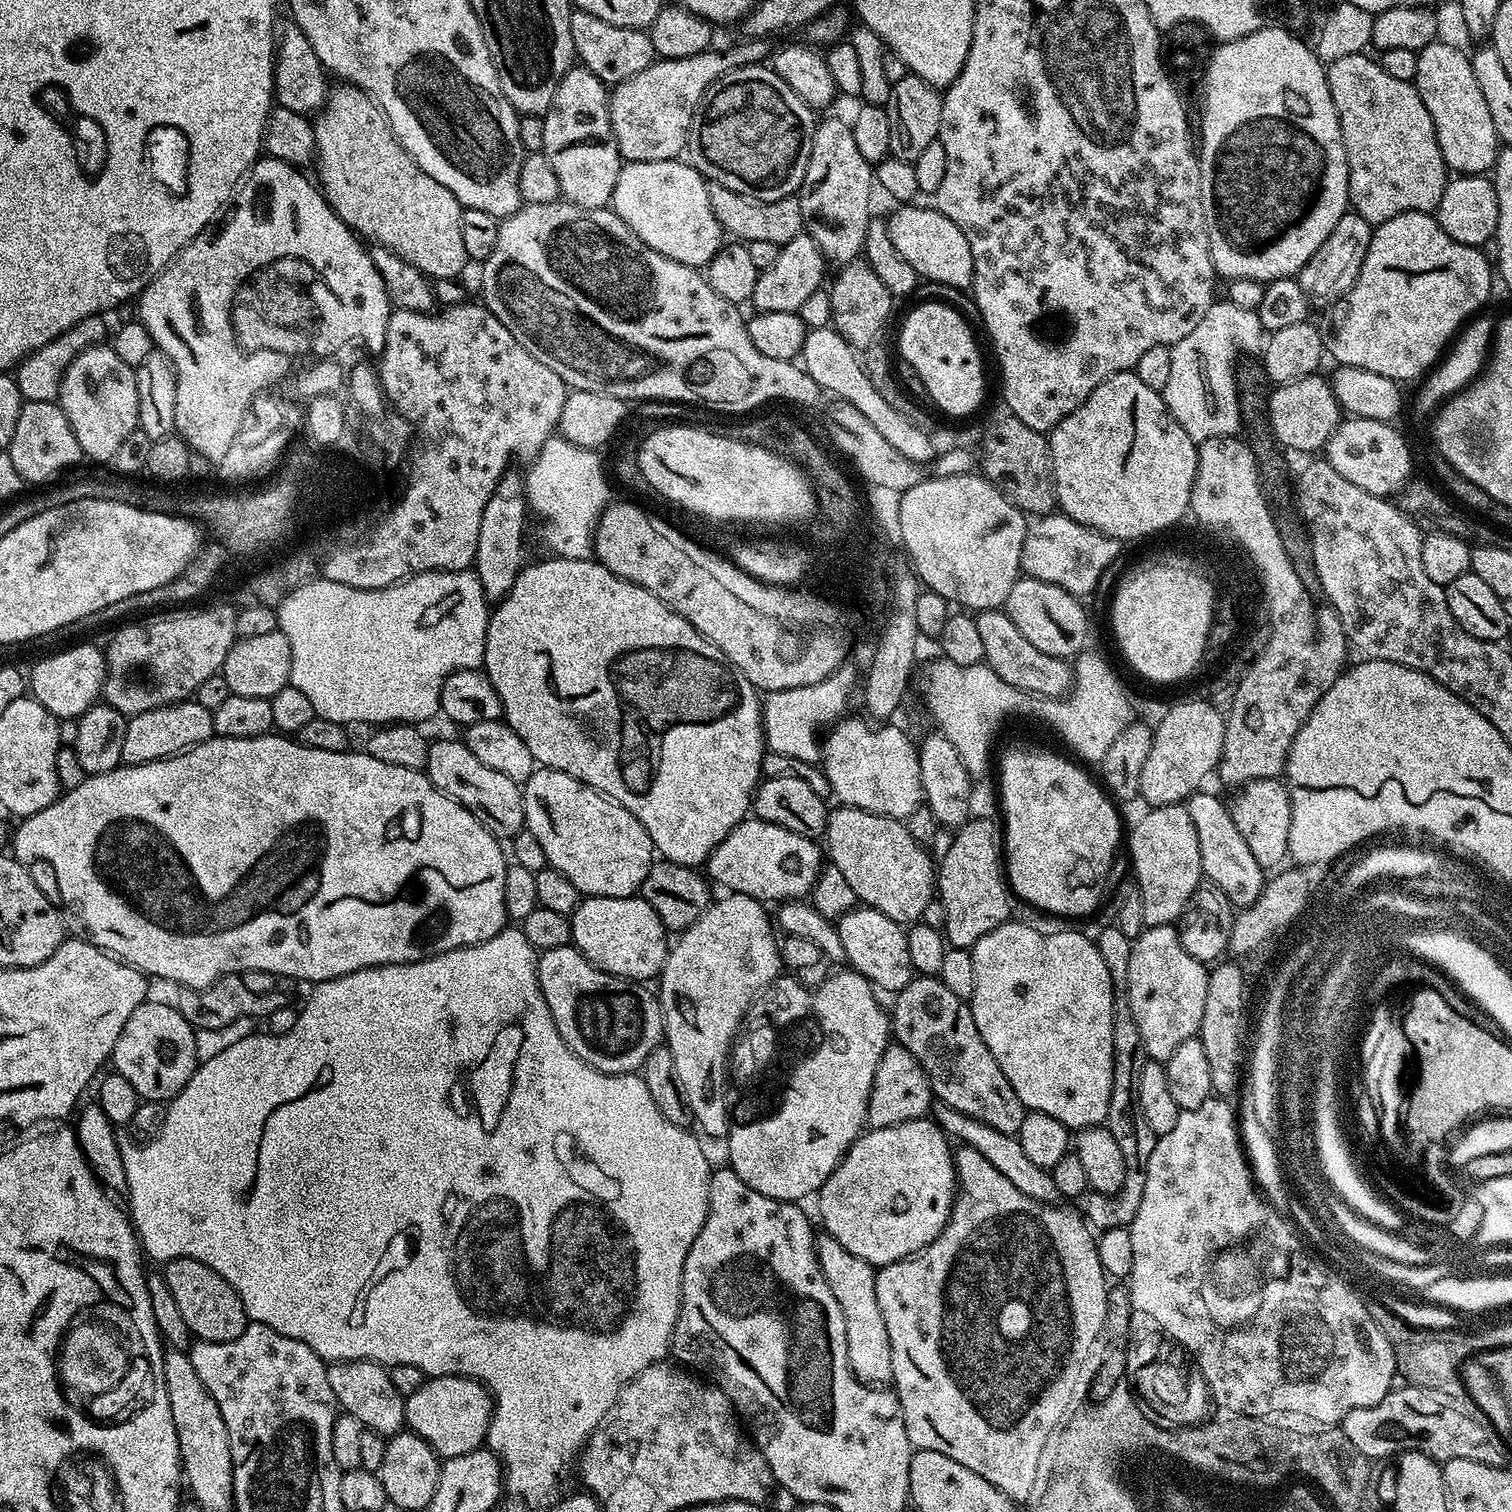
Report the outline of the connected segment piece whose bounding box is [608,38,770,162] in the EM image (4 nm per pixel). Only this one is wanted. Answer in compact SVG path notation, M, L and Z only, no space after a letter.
M744 38L741 41L725 52L709 50L690 58L657 59L646 66L642 74L634 74L634 78L626 78L626 82L615 85L608 98L609 122L621 157L628 162L677 159L685 151L692 119L709 86L727 72L769 59L767 39Z

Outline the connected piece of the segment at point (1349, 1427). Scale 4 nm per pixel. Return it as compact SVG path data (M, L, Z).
M1393 1387L1386 1398L1378 1402L1378 1406L1362 1406L1346 1414L1342 1421L1344 1436L1350 1438L1354 1446L1358 1446L1362 1455L1369 1458L1395 1457L1402 1452L1421 1452L1437 1462L1470 1458L1474 1462L1490 1464L1495 1468L1505 1467L1509 1463L1509 1449L1491 1423L1483 1419L1475 1420L1468 1416L1472 1414L1465 1409L1445 1402L1424 1388L1403 1387Z

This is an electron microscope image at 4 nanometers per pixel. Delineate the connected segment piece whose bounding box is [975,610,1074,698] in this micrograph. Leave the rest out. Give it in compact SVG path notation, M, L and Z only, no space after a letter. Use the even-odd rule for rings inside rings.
M1002 610L975 613L976 625L982 634L982 650L984 660L989 668L1010 686L1023 692L1030 692L1033 696L1045 698L1059 698L1067 696L1072 687L1073 665L1065 657L1042 654L1042 650L1027 640L1010 622L1008 615Z

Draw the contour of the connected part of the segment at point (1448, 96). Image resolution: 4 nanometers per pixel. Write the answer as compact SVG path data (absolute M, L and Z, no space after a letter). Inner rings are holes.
M1433 42L1416 53L1418 70L1415 86L1422 102L1426 102L1426 110L1430 110L1430 118L1434 122L1434 130L1438 138L1438 146L1442 150L1444 163L1453 173L1466 176L1479 176L1487 173L1495 165L1496 154L1502 145L1494 130L1494 122L1490 119L1490 110L1482 98L1482 90L1478 87L1478 78L1474 78L1472 62L1467 51L1455 48L1452 44Z

